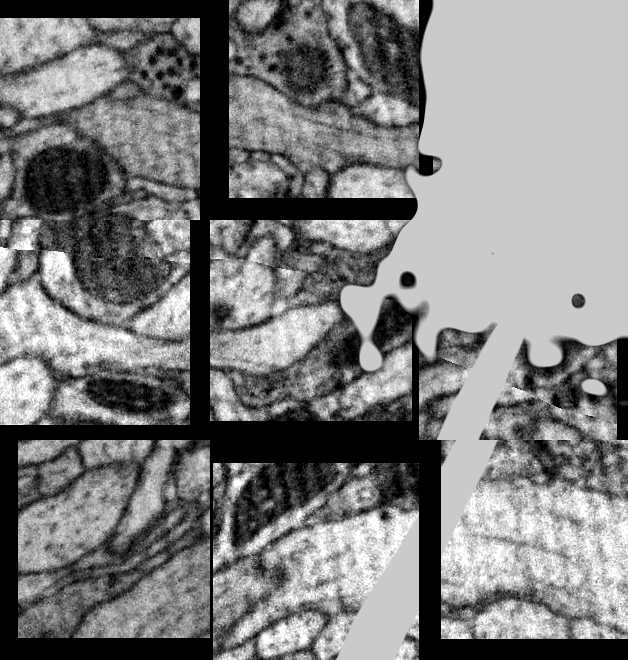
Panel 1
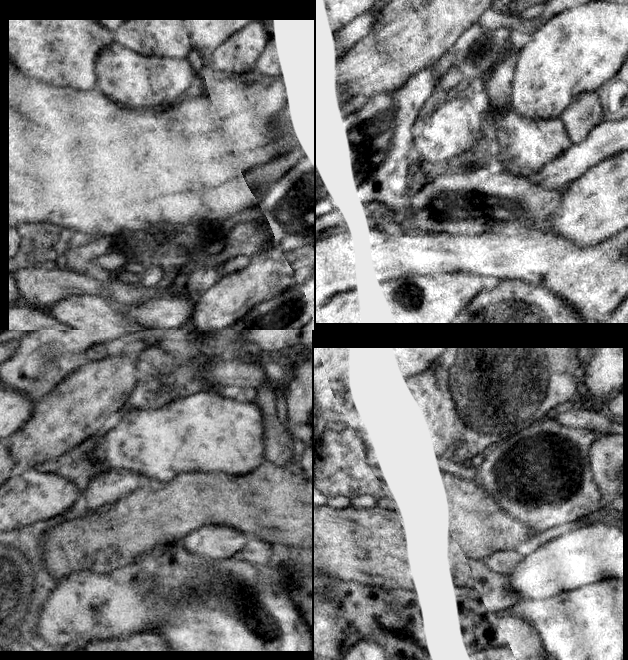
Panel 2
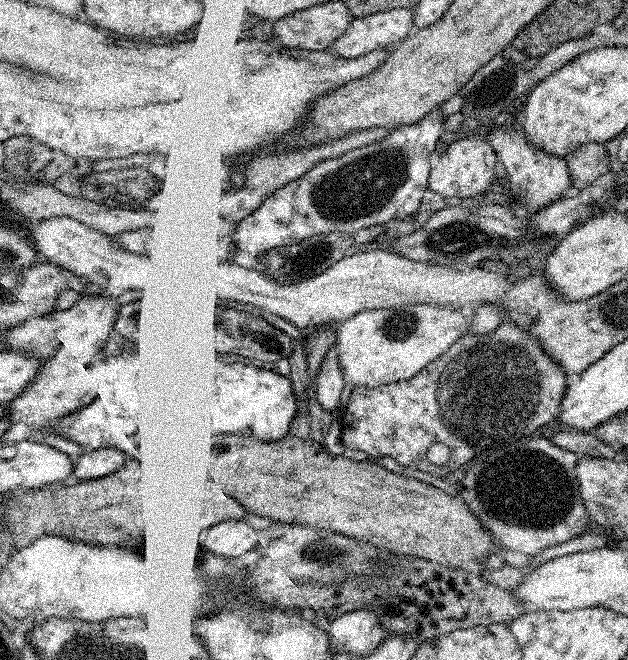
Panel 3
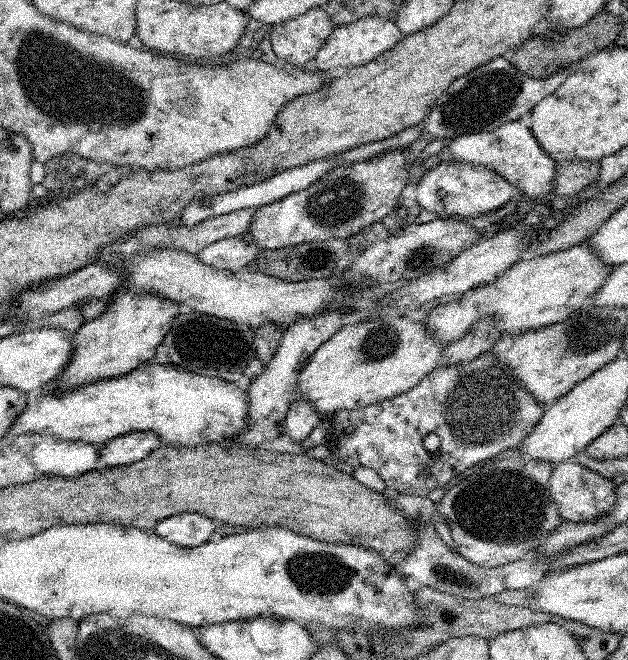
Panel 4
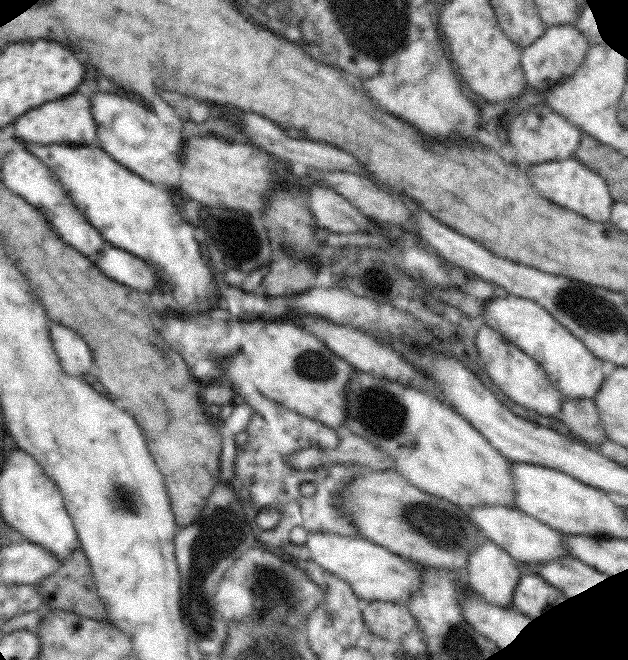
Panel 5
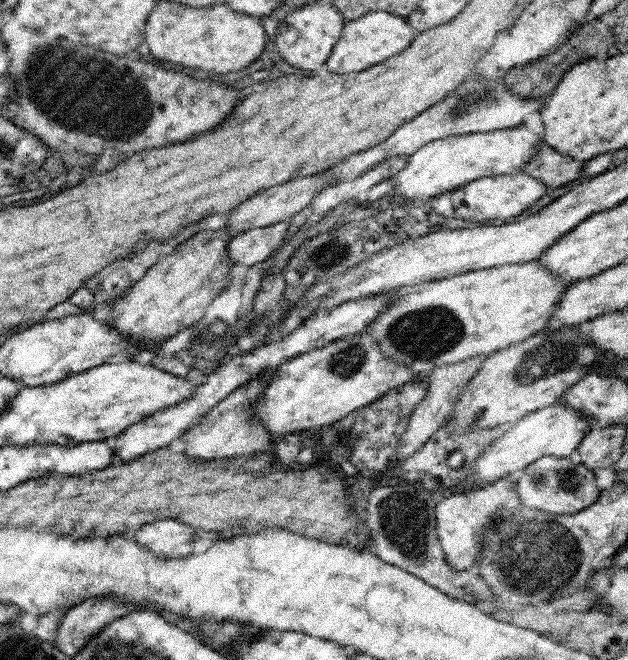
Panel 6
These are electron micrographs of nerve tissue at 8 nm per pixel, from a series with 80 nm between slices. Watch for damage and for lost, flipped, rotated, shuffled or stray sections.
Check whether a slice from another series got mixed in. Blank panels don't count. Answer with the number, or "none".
none

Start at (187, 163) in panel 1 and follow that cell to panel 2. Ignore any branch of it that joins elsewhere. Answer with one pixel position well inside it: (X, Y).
(379, 548)

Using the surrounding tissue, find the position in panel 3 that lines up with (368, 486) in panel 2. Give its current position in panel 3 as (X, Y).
(389, 445)

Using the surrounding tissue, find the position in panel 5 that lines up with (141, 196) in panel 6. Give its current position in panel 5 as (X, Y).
(316, 98)

